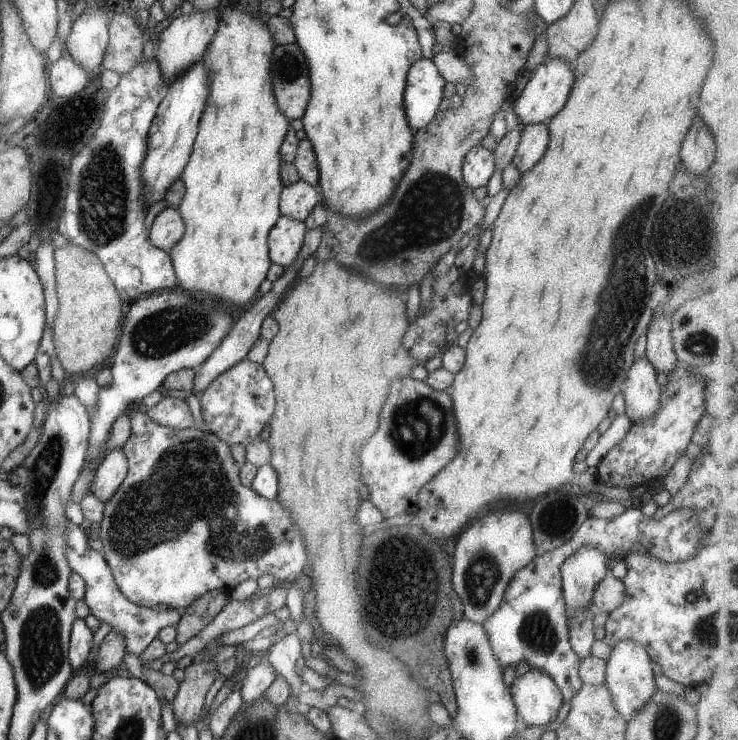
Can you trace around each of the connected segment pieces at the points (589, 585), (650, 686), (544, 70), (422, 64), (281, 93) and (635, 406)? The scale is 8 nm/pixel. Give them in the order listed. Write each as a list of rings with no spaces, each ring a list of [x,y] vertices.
[[[591,546],[576,549],[561,564],[562,594],[567,613],[591,606],[593,588],[607,574],[608,557]]]
[[[622,639],[611,646],[611,654],[604,665],[604,686],[611,696],[611,703],[618,714],[630,719],[654,692],[653,675],[657,669],[647,652],[634,641]]]
[[[560,57],[546,58],[529,72],[529,80],[523,86],[521,94],[513,99],[513,111],[518,123],[522,126],[541,123],[550,120],[565,105],[571,86],[574,82],[574,73],[571,63],[567,63]]]
[[[421,58],[409,66],[402,108],[406,124],[413,134],[426,126],[438,112],[445,84],[432,60]]]
[[[295,44],[275,45],[269,58],[272,96],[283,117],[299,119],[308,104],[310,89],[307,68]]]
[[[641,356],[634,358],[627,377],[622,383],[625,415],[630,423],[639,423],[652,416],[658,408],[660,387],[656,382],[656,369]]]

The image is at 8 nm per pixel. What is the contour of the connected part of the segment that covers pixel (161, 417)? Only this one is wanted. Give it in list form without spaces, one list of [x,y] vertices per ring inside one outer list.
[[[163,396],[146,414],[163,427],[187,429],[192,426],[192,416],[183,399]]]

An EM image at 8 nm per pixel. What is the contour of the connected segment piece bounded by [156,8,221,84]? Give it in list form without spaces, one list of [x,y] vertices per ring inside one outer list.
[[[217,8],[200,12],[191,11],[189,14],[177,16],[175,20],[171,20],[167,28],[162,30],[157,42],[156,60],[167,84],[183,70],[186,70],[187,67],[201,60],[209,42],[217,31],[220,16],[221,14]]]

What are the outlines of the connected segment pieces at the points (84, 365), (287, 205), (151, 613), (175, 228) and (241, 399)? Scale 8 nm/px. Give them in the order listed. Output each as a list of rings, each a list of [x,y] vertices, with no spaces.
[[[78,245],[54,248],[54,290],[56,293],[56,312],[52,321],[53,347],[56,358],[61,363],[66,376],[77,378],[83,374],[93,374],[117,341],[119,321],[123,317],[125,305],[121,303],[103,264],[97,256]]]
[[[298,179],[282,186],[278,210],[280,215],[304,222],[317,202],[320,202],[320,196],[315,188]]]
[[[68,521],[68,528],[73,532],[70,534],[69,540],[67,540],[68,552],[66,553],[66,558],[72,573],[79,574],[86,585],[82,600],[85,601],[85,605],[89,608],[92,616],[95,616],[101,623],[107,624],[112,630],[122,635],[124,652],[139,658],[141,652],[157,637],[159,630],[164,627],[175,627],[178,624],[180,620],[179,612],[171,608],[155,612],[155,610],[145,609],[128,602],[118,592],[103,556],[99,552],[91,550],[87,545],[87,537],[83,536],[80,526]]]
[[[166,206],[164,210],[161,210],[149,228],[148,240],[153,247],[159,248],[163,251],[169,251],[175,242],[184,232],[184,225],[172,206]]]
[[[244,359],[222,371],[198,395],[204,429],[215,434],[222,442],[247,445],[256,438],[274,410],[272,383],[261,364]]]

